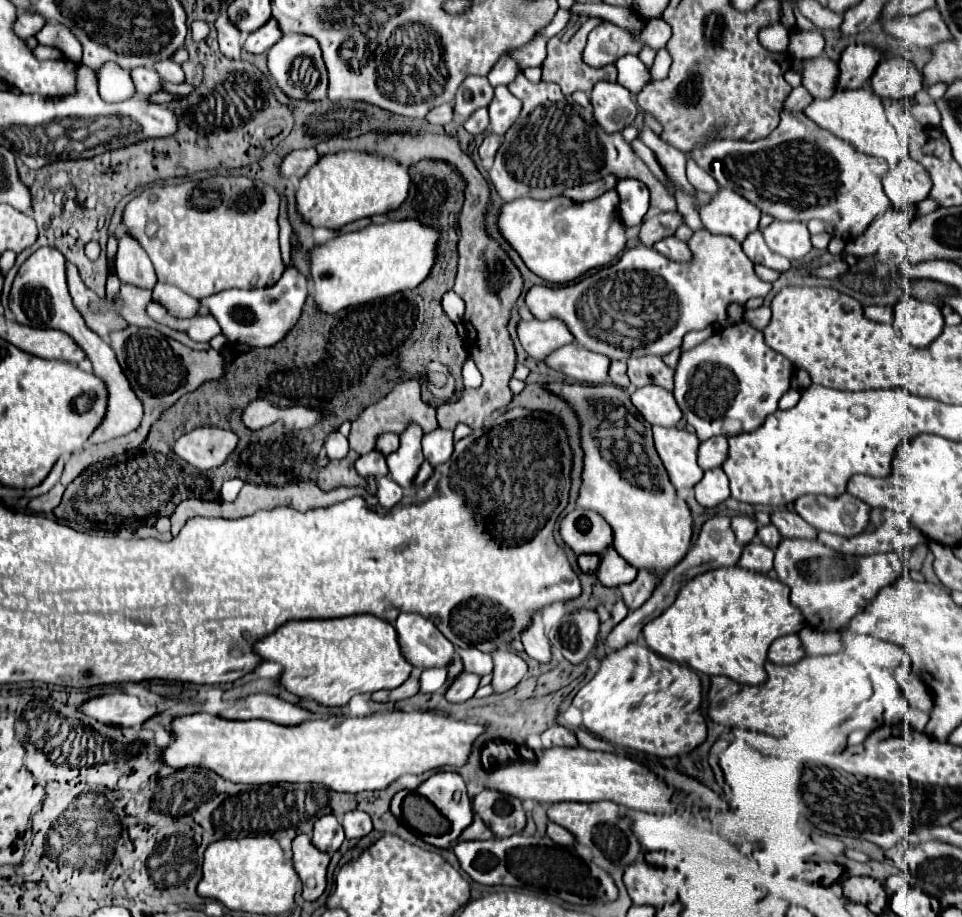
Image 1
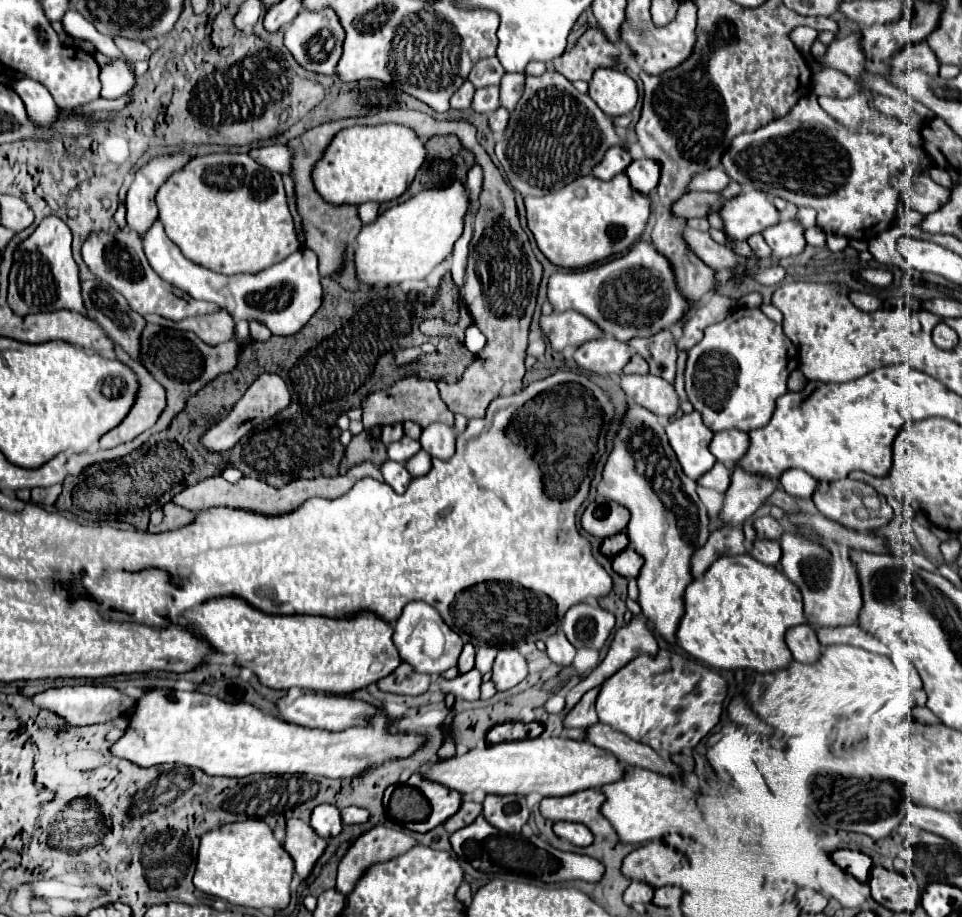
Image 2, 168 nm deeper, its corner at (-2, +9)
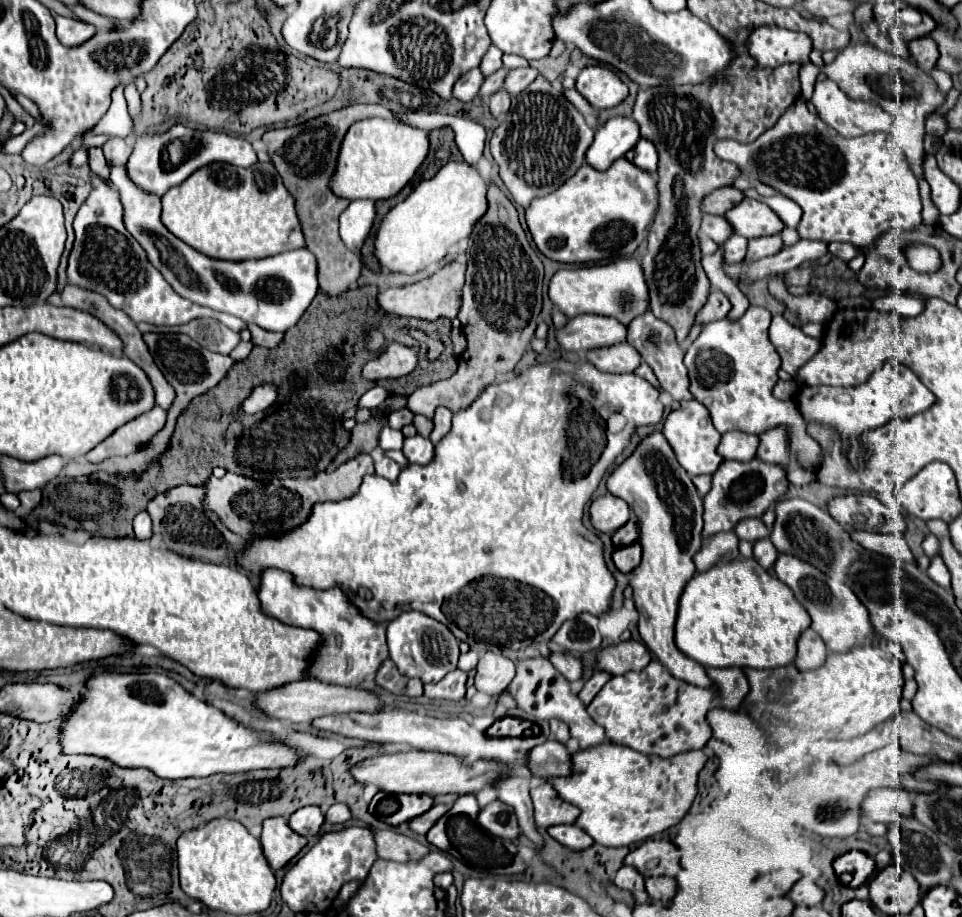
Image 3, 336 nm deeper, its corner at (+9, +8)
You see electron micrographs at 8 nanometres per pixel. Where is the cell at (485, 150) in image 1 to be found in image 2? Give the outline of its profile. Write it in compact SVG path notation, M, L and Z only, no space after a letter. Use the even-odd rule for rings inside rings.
M499 106L499 108L489 116L489 126L491 126L493 132L501 134L501 132L505 130L505 126L507 126L507 120L509 120L509 110L503 108L503 106Z

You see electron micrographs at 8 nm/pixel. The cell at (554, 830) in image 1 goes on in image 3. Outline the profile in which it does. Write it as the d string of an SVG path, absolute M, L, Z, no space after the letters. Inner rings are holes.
M554 825L548 827L548 835L556 839L560 845L572 849L572 851L582 851L588 849L594 841L586 831L582 831L578 825Z

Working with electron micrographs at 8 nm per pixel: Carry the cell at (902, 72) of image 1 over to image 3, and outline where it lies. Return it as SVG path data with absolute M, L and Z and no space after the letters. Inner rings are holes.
M920 37L920 39L914 39L908 43L908 51L910 51L910 57L912 61L924 69L926 73L932 71L932 67L936 65L936 59L938 59L938 51L936 51L936 43L932 43L930 37Z

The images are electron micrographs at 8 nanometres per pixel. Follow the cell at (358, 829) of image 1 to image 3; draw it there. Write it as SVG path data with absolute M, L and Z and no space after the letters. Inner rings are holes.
M336 803L326 811L326 821L330 821L330 823L344 823L350 817L352 817L352 813L350 813L348 805L344 805L344 803Z

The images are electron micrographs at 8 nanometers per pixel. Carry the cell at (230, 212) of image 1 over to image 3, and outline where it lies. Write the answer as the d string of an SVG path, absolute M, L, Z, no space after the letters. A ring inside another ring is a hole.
M216 161L200 167L184 183L168 189L162 195L162 223L172 235L176 235L192 249L222 261L264 259L304 247L304 237L300 235L300 223L294 211L294 199L282 185L282 179L272 163L254 163L252 167L242 169Z

